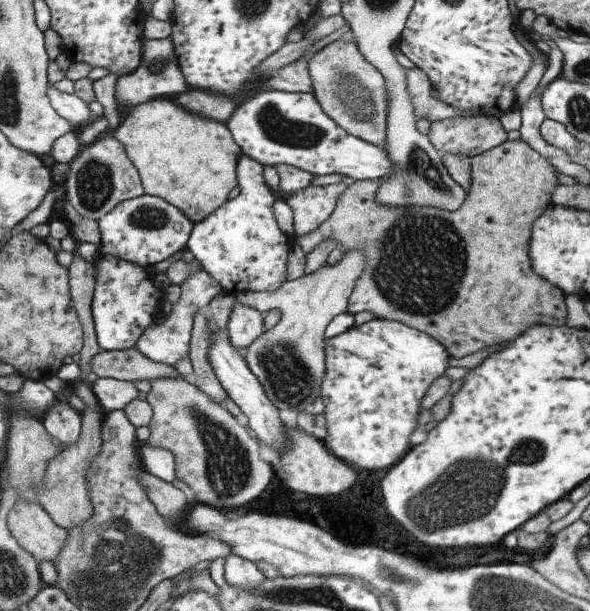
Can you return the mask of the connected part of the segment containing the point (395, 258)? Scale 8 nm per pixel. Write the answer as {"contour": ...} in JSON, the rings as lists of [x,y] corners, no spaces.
{"contour":[[[520,139],[504,141],[501,145],[470,158],[470,162],[471,187],[468,191],[468,195],[465,196],[456,211],[444,211],[443,209],[426,206],[414,207],[413,205],[409,205],[408,207],[392,207],[391,205],[377,203],[377,201],[375,201],[375,195],[379,182],[376,180],[370,180],[368,182],[364,180],[354,180],[348,181],[346,189],[337,197],[333,210],[322,224],[306,235],[291,237],[292,242],[298,244],[298,247],[304,252],[304,255],[310,253],[310,251],[314,249],[314,246],[320,243],[324,238],[334,240],[338,247],[344,252],[352,251],[353,249],[360,251],[362,257],[364,257],[364,267],[361,271],[361,276],[357,279],[356,285],[348,296],[346,312],[355,314],[359,311],[369,311],[376,315],[378,319],[399,321],[408,327],[420,330],[422,333],[427,333],[430,337],[435,338],[436,341],[439,341],[445,347],[447,353],[455,358],[470,355],[470,353],[482,350],[489,345],[509,342],[512,338],[522,333],[524,330],[527,330],[533,324],[564,326],[566,323],[564,293],[556,288],[555,285],[549,284],[540,276],[537,276],[536,273],[533,272],[530,261],[528,261],[528,239],[532,222],[552,204],[550,194],[554,192],[554,187],[559,185],[558,181],[556,181],[556,177],[554,177],[555,167]]]}

